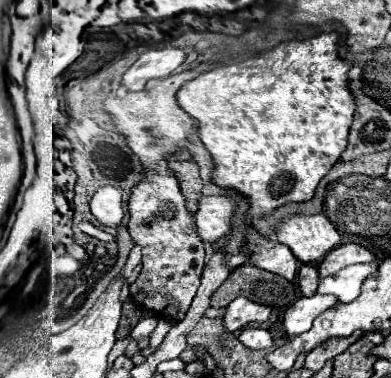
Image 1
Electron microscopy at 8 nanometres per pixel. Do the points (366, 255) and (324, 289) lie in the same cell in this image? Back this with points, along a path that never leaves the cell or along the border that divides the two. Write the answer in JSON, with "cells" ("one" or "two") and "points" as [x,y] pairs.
{"cells":"two","points":[[320,278],[336,275],[339,271],[345,269],[345,267],[350,267],[354,264],[376,262]]}

